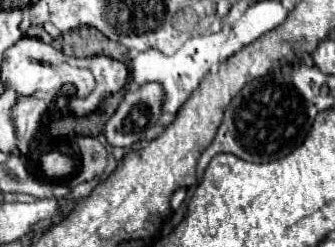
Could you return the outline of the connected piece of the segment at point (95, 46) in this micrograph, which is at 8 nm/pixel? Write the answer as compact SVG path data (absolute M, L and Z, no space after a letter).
M98 30L92 32L92 36L84 36L84 34L66 34L56 38L56 46L64 52L64 54L72 54L72 56L94 56L94 54L108 54L120 62L128 62L128 50L124 46L120 46L118 42L112 42L110 38L104 38Z

